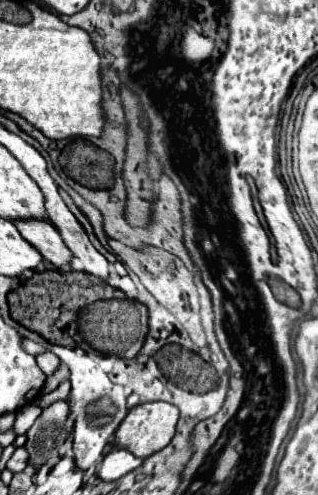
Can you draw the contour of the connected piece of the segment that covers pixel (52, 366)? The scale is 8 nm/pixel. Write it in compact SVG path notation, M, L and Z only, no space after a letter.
M45 352L45 354L37 356L37 364L45 374L53 374L59 366L59 358L53 352Z

